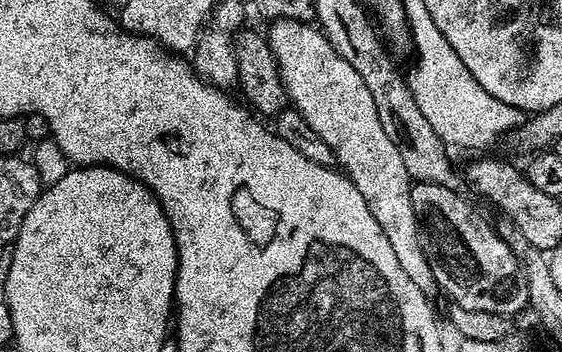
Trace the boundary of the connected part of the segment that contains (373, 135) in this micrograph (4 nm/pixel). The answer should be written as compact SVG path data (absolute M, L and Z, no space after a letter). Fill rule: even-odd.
M280 18L274 19L270 24L273 25L270 26L269 32L267 31L267 39L277 59L292 107L296 108L298 114L305 119L307 126L311 126L311 130L315 130L315 134L319 134L319 138L323 138L323 142L331 146L331 150L337 155L337 164L359 190L359 194L363 194L363 202L367 202L383 234L387 234L387 242L391 242L391 250L395 250L395 258L399 258L399 266L403 266L407 278L411 278L411 282L415 282L419 290L427 294L432 293L435 285L431 266L427 262L425 251L421 248L421 230L411 202L413 184L407 174L407 166L403 166L403 157L400 156L399 150L395 150L395 142L387 138L387 133L379 122L379 114L375 111L375 98L371 98L371 90L367 90L363 78L359 78L355 66L351 66L347 58L340 56L335 46L331 46L331 42L325 37L320 27L303 20Z

